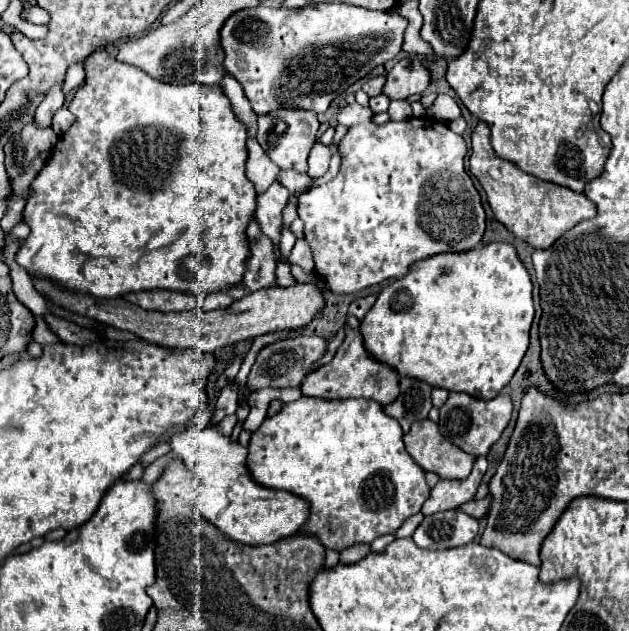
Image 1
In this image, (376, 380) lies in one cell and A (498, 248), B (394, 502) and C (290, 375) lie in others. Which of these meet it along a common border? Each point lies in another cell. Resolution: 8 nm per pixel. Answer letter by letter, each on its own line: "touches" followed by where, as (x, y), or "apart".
A: touches (377, 359)
B: touches (345, 398)
C: touches (303, 379)

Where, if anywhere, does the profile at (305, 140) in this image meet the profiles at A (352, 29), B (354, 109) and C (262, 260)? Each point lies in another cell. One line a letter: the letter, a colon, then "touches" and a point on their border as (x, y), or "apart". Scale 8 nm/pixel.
A: touches (289, 108)
B: apart
C: apart

